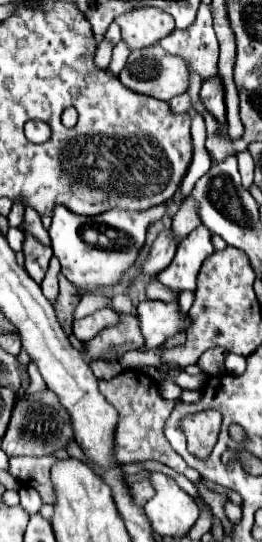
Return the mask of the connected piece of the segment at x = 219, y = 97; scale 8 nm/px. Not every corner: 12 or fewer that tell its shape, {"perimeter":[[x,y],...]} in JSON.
{"perimeter":[[219,76],[203,82],[201,100],[225,122],[225,90]]}

